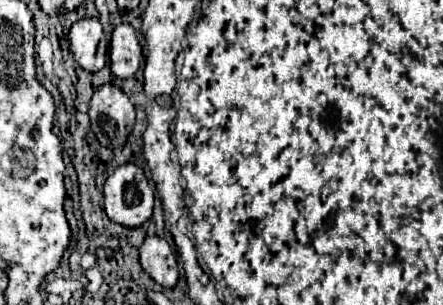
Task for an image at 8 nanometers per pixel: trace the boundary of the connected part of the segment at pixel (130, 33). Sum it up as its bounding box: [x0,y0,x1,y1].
[111,24,141,78]

